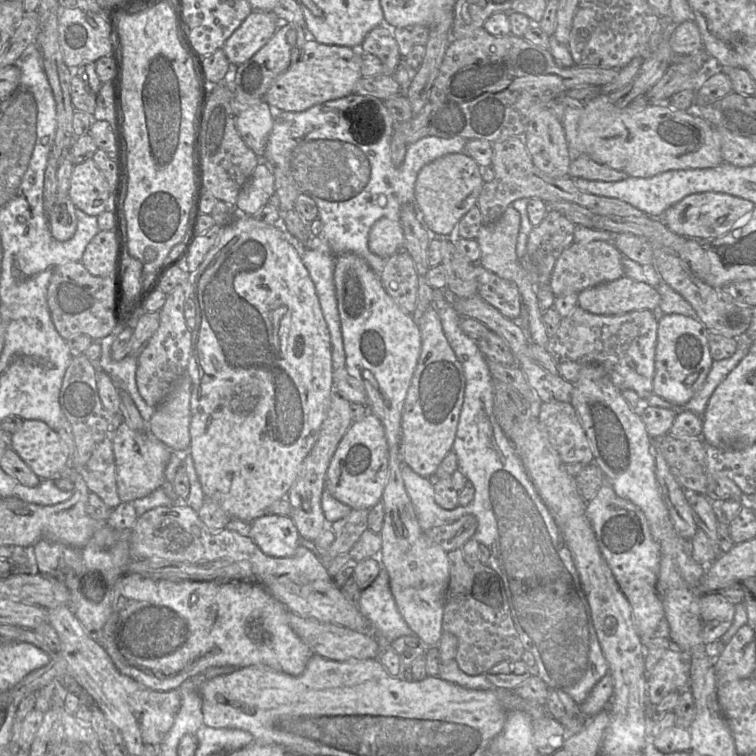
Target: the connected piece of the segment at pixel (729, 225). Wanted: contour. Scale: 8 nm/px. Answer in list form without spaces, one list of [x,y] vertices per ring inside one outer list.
[[[700,192],[690,194],[671,206],[661,217],[675,234],[701,242],[720,237],[741,223],[754,209],[751,201],[726,193]]]

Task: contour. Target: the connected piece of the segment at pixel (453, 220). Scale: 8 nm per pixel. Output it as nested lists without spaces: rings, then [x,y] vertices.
[[[464,151],[447,154],[426,164],[415,182],[414,205],[429,232],[440,238],[453,238],[460,219],[476,206],[483,184],[480,166]]]

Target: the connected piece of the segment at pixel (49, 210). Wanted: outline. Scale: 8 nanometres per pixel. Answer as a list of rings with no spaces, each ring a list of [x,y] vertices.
[[[68,195],[49,197],[44,200],[49,231],[58,241],[70,240],[77,229],[76,207]]]

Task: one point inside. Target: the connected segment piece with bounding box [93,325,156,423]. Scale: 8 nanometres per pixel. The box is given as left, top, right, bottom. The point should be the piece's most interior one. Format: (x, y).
(123, 373)

